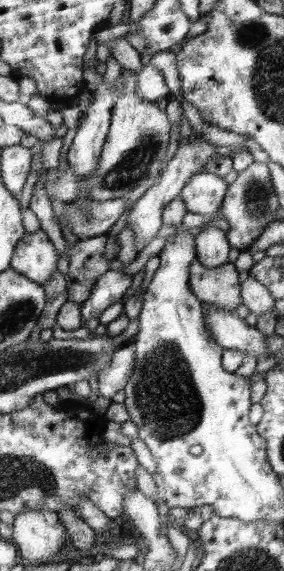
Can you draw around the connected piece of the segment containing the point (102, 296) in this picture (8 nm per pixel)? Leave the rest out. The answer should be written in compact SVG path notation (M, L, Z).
M113 269L107 271L98 279L90 297L81 304L81 316L84 317L84 321L87 323L92 317L100 317L109 305L122 301L123 295L131 287L132 281L133 276L123 273L123 271L113 271Z

